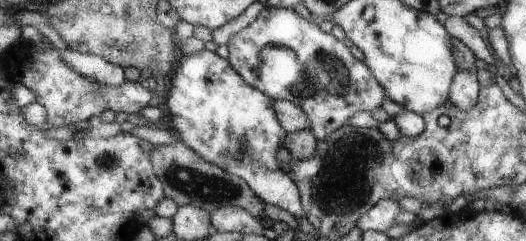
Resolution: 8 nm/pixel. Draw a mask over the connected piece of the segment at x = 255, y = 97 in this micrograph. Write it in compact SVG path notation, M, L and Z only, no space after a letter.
M205 49L194 55L184 55L176 71L172 73L170 96L165 106L168 109L167 115L172 117L172 130L174 129L179 142L190 147L204 161L241 177L264 203L280 207L295 218L304 217L306 210L303 208L302 197L298 197L299 188L292 177L278 169L278 159L274 157L276 149L288 135L279 121L274 101L263 90L248 85L226 58Z

